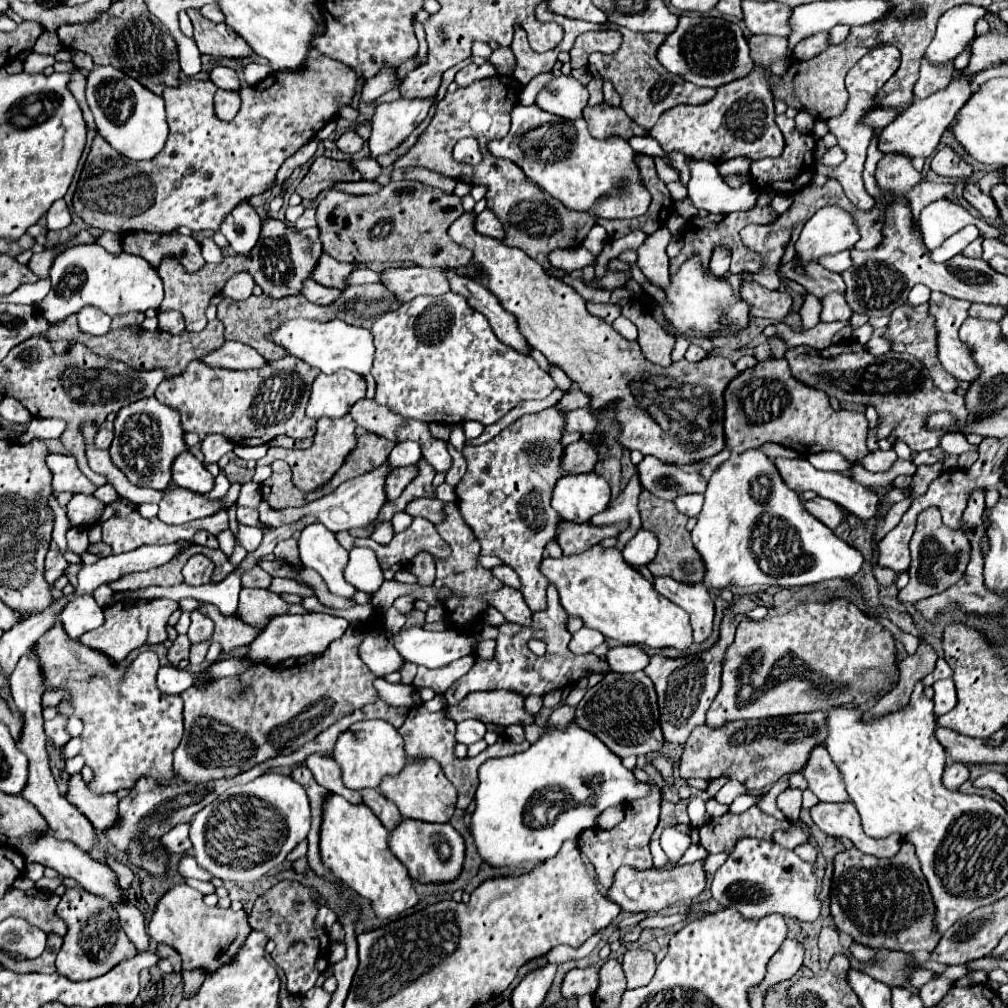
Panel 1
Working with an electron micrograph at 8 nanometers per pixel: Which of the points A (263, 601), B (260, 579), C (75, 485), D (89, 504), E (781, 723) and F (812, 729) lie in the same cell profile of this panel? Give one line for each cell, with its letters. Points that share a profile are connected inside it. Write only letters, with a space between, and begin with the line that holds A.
A
B
C
D
E F

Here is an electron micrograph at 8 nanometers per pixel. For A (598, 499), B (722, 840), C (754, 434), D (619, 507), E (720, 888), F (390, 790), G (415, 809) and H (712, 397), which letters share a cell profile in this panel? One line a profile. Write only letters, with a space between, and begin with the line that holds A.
A
B
C
D
E
F G
H

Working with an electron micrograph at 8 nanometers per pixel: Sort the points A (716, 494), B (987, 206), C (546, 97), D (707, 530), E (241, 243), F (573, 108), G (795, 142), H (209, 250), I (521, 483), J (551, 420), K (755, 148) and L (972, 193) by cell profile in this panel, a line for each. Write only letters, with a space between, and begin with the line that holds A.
A D
B L
C F
E
G
H
I J
K

